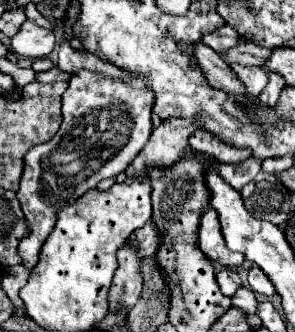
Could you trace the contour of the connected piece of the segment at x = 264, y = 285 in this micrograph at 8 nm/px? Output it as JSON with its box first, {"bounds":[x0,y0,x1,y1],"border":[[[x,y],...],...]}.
{"bounds":[249,266,275,296],"border":[[[253,266],[249,270],[249,286],[251,286],[251,290],[255,290],[255,292],[259,292],[263,296],[273,296],[275,294],[273,284],[265,276],[265,272],[261,272],[261,268],[257,268],[257,266]]]}

